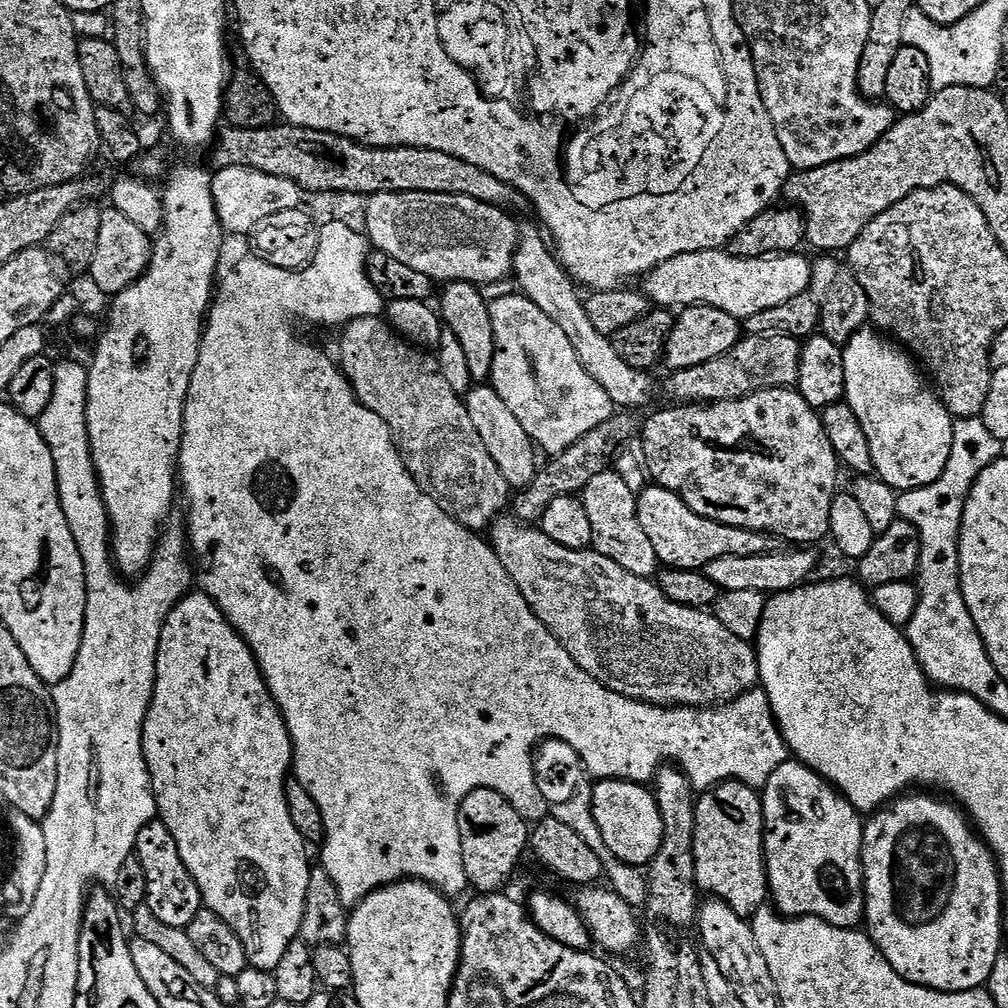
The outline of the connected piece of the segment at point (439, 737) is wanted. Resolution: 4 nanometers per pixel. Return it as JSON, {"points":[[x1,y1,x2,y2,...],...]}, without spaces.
{"points":[[332,220,329,224,321,223,319,230,320,241,318,242,318,250,305,268,289,270,279,268,278,266,270,266,270,262,259,260,254,254,248,254,245,260,238,261,225,276,223,273,222,279,218,284,218,293,215,295,206,317,204,334,200,337,198,366,194,366,194,374,190,378,190,390,184,403,184,433,180,443,178,484,182,489,182,494,184,490,184,500,188,503,186,540,190,545,191,555,194,557,195,583,198,585,199,591,204,592,220,607,222,614,234,626,236,633,248,643,254,658,258,662,260,672,264,675,266,686,270,690,274,702,279,706,280,712,284,715,284,721,292,739,291,771,294,773,294,779,302,782,302,786,306,786,306,790,310,793,310,798,314,798,314,802,318,802,318,810,322,810,324,842,319,849,319,852,321,851,319,863,326,870,326,874,330,874,330,879,334,882,334,886,338,886,338,894,342,894,342,902,346,906,355,906,362,903,371,892,377,892,384,885,396,884,405,878,423,880,425,884,432,885,432,887,437,888,449,898,457,898,456,896,462,895,464,891,469,891,470,885,462,866,462,846,460,845,460,835,458,834,458,810,462,806,462,798,466,798,466,794,470,794,474,790,482,790,483,788,486,790,498,790,498,794,502,794,502,798,506,798,510,802,510,806,514,806,514,810,518,810,518,814,522,814,524,820,539,822,545,819,548,816,548,803,546,798,542,798,542,790,538,790,536,761,534,759,536,749,545,740,561,740,570,746,574,746,574,750,582,758,584,768,588,771,589,776,596,780,629,780,635,784,647,785,649,782,655,781,656,771,660,767,670,763,679,766,684,771,690,778,693,789,696,790,711,790,717,784,725,784,727,780,737,780,751,788,763,790,766,782,770,782,770,774,774,774,774,770,778,770,778,766,782,766,790,758,788,744,782,738,780,727,776,725,776,719,770,706,770,698,765,694,763,688,759,686,751,688,746,694,742,694,738,699,733,700,731,704,721,704,710,708,681,708,679,706,647,704,641,700,626,698,622,694,602,686,602,682,590,678,590,674,586,674,586,670,582,670,582,666,578,666,578,662,574,662,574,658,570,658,570,654,564,649,562,642,558,642,558,638,554,638,554,634,549,628,536,617,534,610,530,610,526,598,522,598,522,590,518,590,518,586,514,586,514,578,510,578,510,574,506,574,506,566,502,566,502,562,498,558,496,551,492,549,491,543,485,537,484,540,480,537,483,535,477,534,473,529,458,523,450,513,442,510,442,506,438,506,438,502,434,502,434,498,430,498,430,494,426,494,420,489,418,482,414,482,414,478,406,470,406,466,402,462,400,451,396,449,396,443,392,440,390,426,386,426,386,422,382,422,382,418,378,418,378,414,374,414,374,410,366,410,366,406,362,406,362,402,354,394,352,385,349,384,348,379,341,372,339,363,333,357,331,360,318,345,311,344,308,340,303,340,296,333,296,323,299,320,305,320,308,324,317,324,320,328,337,327,336,329,339,329,341,326,351,324,352,321,358,318,380,316,386,308,384,297,378,294,378,290,374,290,374,286,368,277,369,237,365,233,363,236,358,229,351,228,350,225,343,224,340,220]]}

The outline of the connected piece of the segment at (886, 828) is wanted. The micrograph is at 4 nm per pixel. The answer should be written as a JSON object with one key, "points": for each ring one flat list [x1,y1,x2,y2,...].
{"points":[[904,794,899,798,893,799,891,803,887,806,879,809,865,823,864,825,864,854,863,854,863,862,864,862,864,894,865,894,865,902,864,902,864,914,866,917,866,931,868,937,876,943,876,949,884,955,886,958,886,962,890,962,890,966,894,966,894,970,897,974,899,974,902,978,906,978,906,982,914,982,918,986,922,986,923,988,933,988,934,990,938,990,939,992,965,992,966,990,974,990,975,988,985,987,988,983,988,979,990,978,990,970,994,970,994,962,998,962,998,958,1002,954,1002,948,1000,948,1000,939,1004,936,1004,892,1006,892,1005,885,1000,882,1000,866,995,856,992,855,992,849,988,847,987,844,984,843,983,839,978,835,975,827,970,823,967,815,955,803,949,802,944,798,937,798,932,794]]}

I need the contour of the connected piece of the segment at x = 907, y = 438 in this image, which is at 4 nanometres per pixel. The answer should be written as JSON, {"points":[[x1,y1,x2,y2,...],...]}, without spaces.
{"points":[[865,326,859,328,848,339,843,349,846,366,844,391,846,403,850,406,850,410,854,410,854,414,858,414,862,430,866,430,866,438,870,441,870,458,874,458,876,467,875,475,900,492,930,486,930,482,937,480,942,470,946,470,946,462,950,462,954,417,948,412,937,393,926,383,917,361,903,347,893,343,887,335]]}

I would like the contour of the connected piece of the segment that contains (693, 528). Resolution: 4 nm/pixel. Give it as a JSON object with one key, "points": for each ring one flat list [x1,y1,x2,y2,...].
{"points":[[646,486,636,498,638,522,642,522,642,530,646,538,654,545,654,554,661,565,682,570,702,570,714,558,723,556,741,556,754,558,768,556,771,552,783,552,786,541,781,536,772,536,768,532,742,530,738,526,726,526,714,522,710,518,702,518,702,514,694,514,690,506,678,493,659,486]]}

